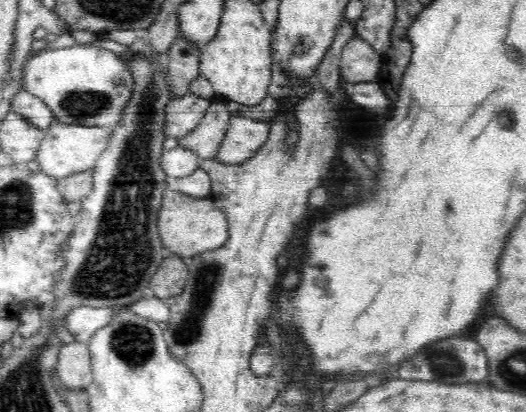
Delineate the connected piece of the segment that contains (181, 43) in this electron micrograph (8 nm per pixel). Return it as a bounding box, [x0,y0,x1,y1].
[166,34,201,99]

